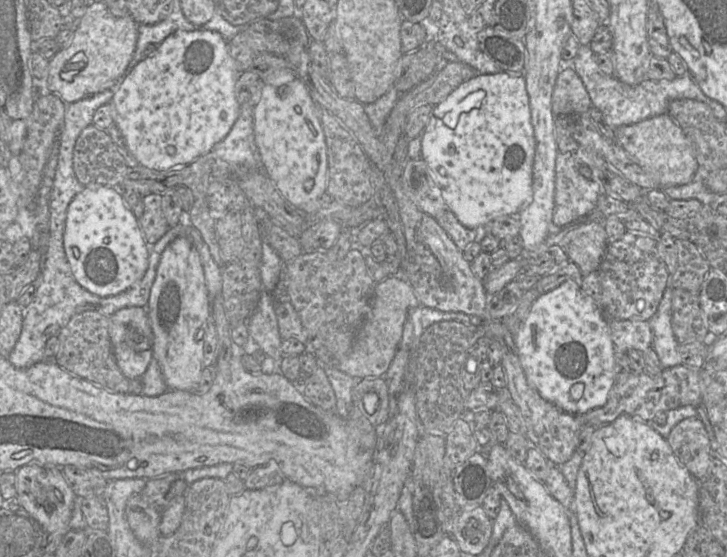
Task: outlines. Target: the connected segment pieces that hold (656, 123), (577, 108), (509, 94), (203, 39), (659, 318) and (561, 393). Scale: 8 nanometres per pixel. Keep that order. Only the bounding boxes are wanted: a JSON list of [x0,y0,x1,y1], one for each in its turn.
[[613,115,699,188],[552,68,591,114],[421,72,535,229],[111,30,240,170],[649,275,682,368],[514,281,616,416]]

